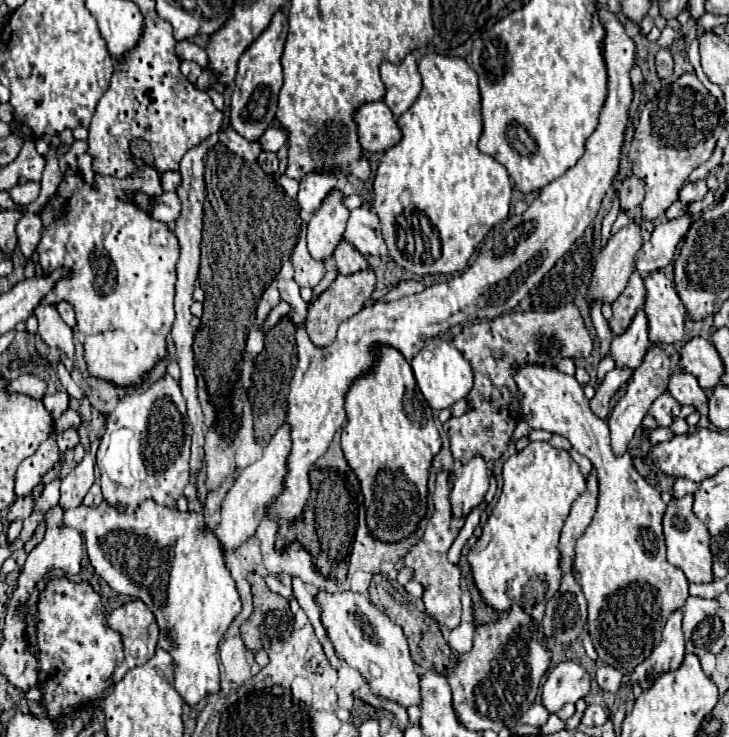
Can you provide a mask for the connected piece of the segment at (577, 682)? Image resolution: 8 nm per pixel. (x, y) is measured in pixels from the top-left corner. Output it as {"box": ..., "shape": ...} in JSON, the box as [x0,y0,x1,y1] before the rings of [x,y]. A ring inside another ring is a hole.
{"box":[543,662,589,714],"shape":[[[561,662],[549,674],[543,684],[543,704],[555,714],[563,704],[577,702],[589,694],[589,674],[577,662]]]}

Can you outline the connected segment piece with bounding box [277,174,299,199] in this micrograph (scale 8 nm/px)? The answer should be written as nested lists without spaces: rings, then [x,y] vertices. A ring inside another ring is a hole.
[[[283,174],[278,177],[277,181],[283,187],[286,194],[288,194],[291,198],[296,199],[299,190],[299,183],[296,180],[290,179]]]

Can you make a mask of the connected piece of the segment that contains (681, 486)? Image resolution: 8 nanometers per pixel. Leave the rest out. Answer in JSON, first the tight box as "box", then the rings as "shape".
{"box":[675,478,699,498],"shape":[[[677,478],[675,482],[675,498],[681,498],[685,494],[695,494],[699,490],[699,482],[687,480],[687,478]]]}

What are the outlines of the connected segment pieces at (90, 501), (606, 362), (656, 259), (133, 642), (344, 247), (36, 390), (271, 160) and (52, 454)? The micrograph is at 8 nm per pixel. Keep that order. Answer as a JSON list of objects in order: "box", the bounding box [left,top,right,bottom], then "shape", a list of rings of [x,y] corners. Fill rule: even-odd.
[{"box":[83,484,103,507],"shape":[[[93,484],[89,492],[86,494],[83,504],[87,507],[97,507],[103,501],[102,491],[99,484]]]},{"box":[597,355,615,386],"shape":[[[611,355],[606,356],[605,359],[602,359],[599,363],[598,369],[597,369],[597,386],[601,384],[603,381],[603,378],[605,377],[605,374],[613,368],[615,368],[615,361],[611,357]]]},{"box":[635,204,693,276],"shape":[[[683,204],[683,214],[679,218],[665,220],[659,226],[655,226],[651,238],[637,252],[637,260],[635,260],[637,272],[641,276],[649,276],[651,272],[671,264],[679,242],[689,232],[691,222],[693,222],[693,216],[689,214],[687,204]]]},{"box":[107,600,157,690],"shape":[[[131,600],[107,616],[107,626],[121,636],[125,654],[107,682],[107,690],[111,690],[127,670],[145,664],[153,656],[157,646],[157,622],[153,622],[153,614],[143,602]]]},{"box":[333,240,371,274],"shape":[[[341,240],[341,242],[337,244],[337,248],[335,248],[335,252],[333,252],[333,258],[335,258],[337,268],[339,268],[341,274],[353,274],[353,272],[357,272],[357,270],[367,270],[367,268],[371,268],[371,266],[367,264],[367,260],[363,258],[363,254],[361,254],[353,244],[349,244],[349,242],[345,242],[345,240]]]},{"box":[7,374,45,400],"shape":[[[23,374],[15,382],[11,382],[7,386],[7,390],[11,390],[11,392],[23,392],[23,394],[27,394],[31,398],[41,400],[45,396],[45,382],[39,380],[37,376],[33,376],[33,374]]]},{"box":[257,150,279,175],"shape":[[[262,150],[257,159],[257,162],[264,172],[270,173],[271,175],[274,175],[278,170],[279,159],[276,153]]]},{"box":[15,434,59,498],"shape":[[[51,434],[37,450],[37,454],[25,458],[15,474],[15,496],[25,498],[31,494],[33,486],[41,482],[41,478],[53,468],[59,458],[59,448],[55,442],[55,434]]]}]

